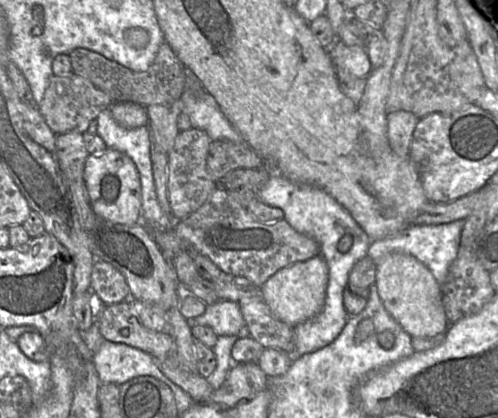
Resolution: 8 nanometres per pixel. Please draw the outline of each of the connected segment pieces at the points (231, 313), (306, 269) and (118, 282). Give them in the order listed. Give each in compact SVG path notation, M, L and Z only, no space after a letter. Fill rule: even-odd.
M218 300L206 305L205 312L194 318L192 324L210 327L215 334L221 336L236 336L244 326L240 305L232 300Z
M319 255L279 270L261 286L262 297L264 303L278 319L295 327L316 316L322 310L327 283L327 264Z
M95 259L91 275L91 293L95 303L110 305L130 299L130 289L124 275L111 263Z

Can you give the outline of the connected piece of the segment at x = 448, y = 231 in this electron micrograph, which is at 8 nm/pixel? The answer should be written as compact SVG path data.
M464 220L443 225L414 225L398 235L381 240L371 240L368 256L375 263L391 254L412 256L431 272L436 282L441 286L457 256L459 239L464 225Z

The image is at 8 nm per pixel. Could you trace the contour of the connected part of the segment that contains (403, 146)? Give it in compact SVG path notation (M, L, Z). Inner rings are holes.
M409 112L387 114L387 137L391 149L399 156L409 157L413 132L419 119Z

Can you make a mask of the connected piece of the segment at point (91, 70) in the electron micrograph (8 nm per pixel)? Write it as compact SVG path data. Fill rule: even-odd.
M166 41L160 46L152 65L144 72L133 72L85 48L76 48L68 56L72 72L90 80L97 88L105 92L111 98L112 105L132 102L147 108L150 105L171 104L179 100L186 86L186 68Z

